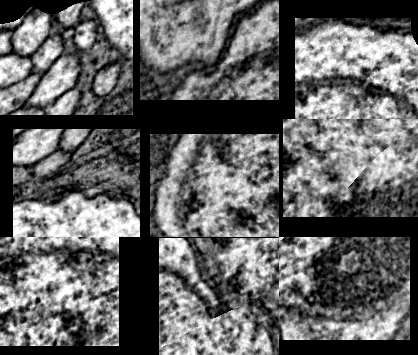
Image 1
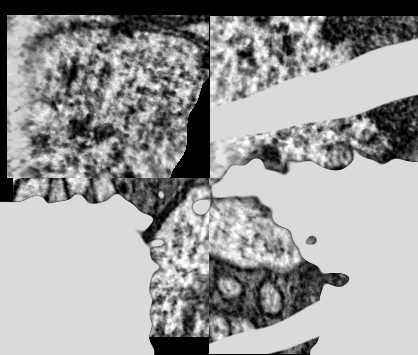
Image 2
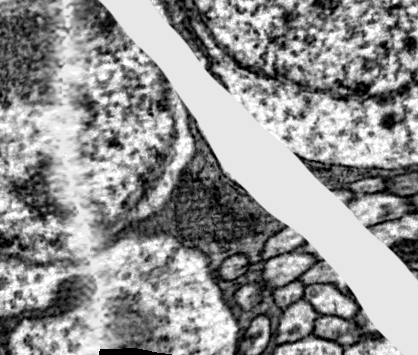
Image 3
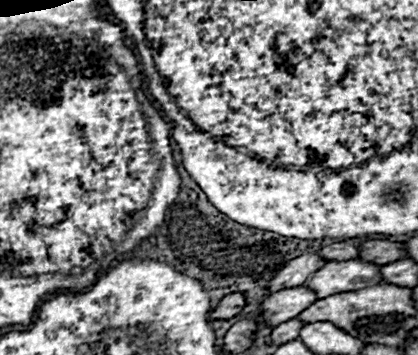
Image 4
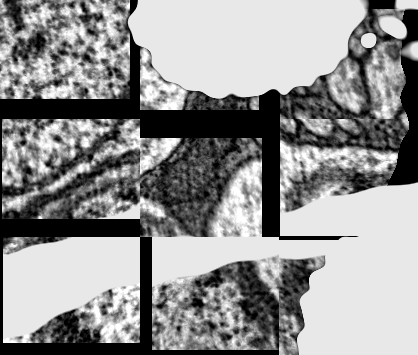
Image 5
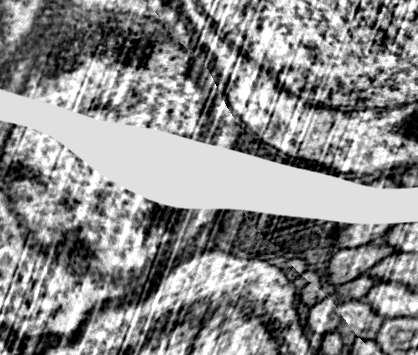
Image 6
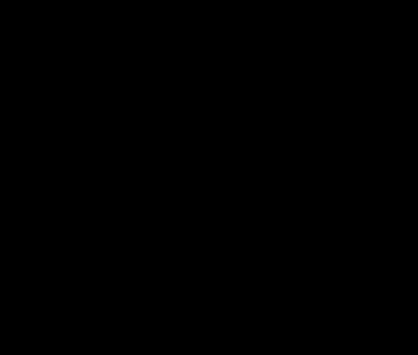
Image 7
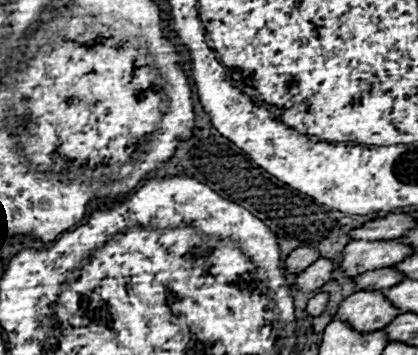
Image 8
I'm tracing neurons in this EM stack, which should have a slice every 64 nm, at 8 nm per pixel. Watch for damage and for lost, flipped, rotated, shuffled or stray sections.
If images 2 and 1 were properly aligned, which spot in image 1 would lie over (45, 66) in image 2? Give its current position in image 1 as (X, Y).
(97, 270)

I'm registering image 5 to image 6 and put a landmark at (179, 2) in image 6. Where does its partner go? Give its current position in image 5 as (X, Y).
(42, 203)

